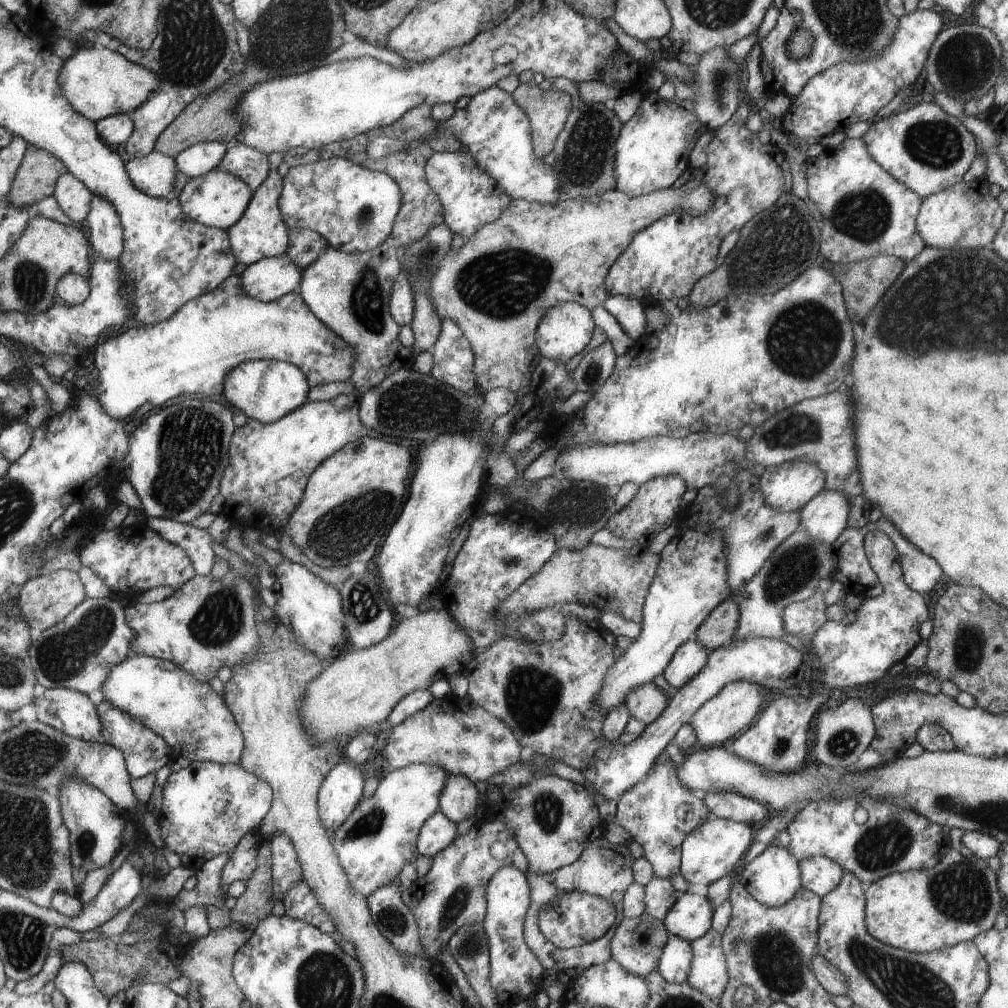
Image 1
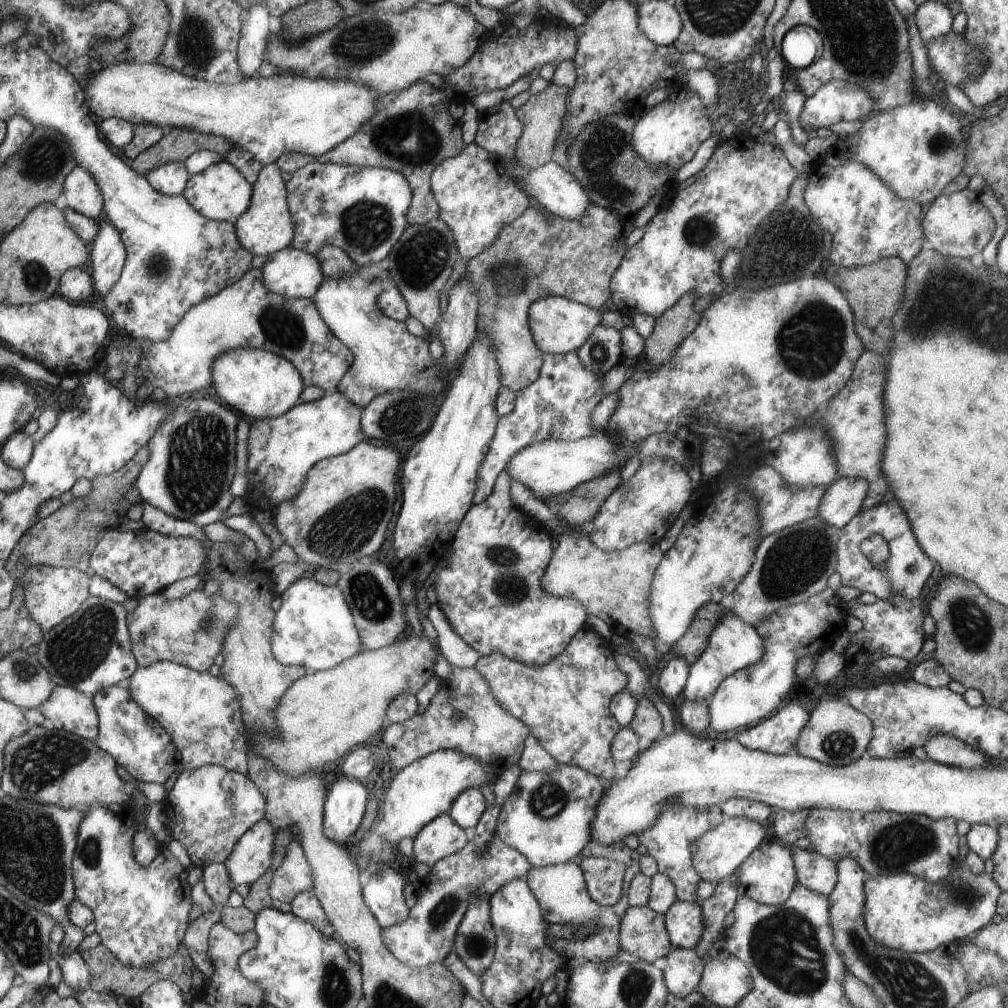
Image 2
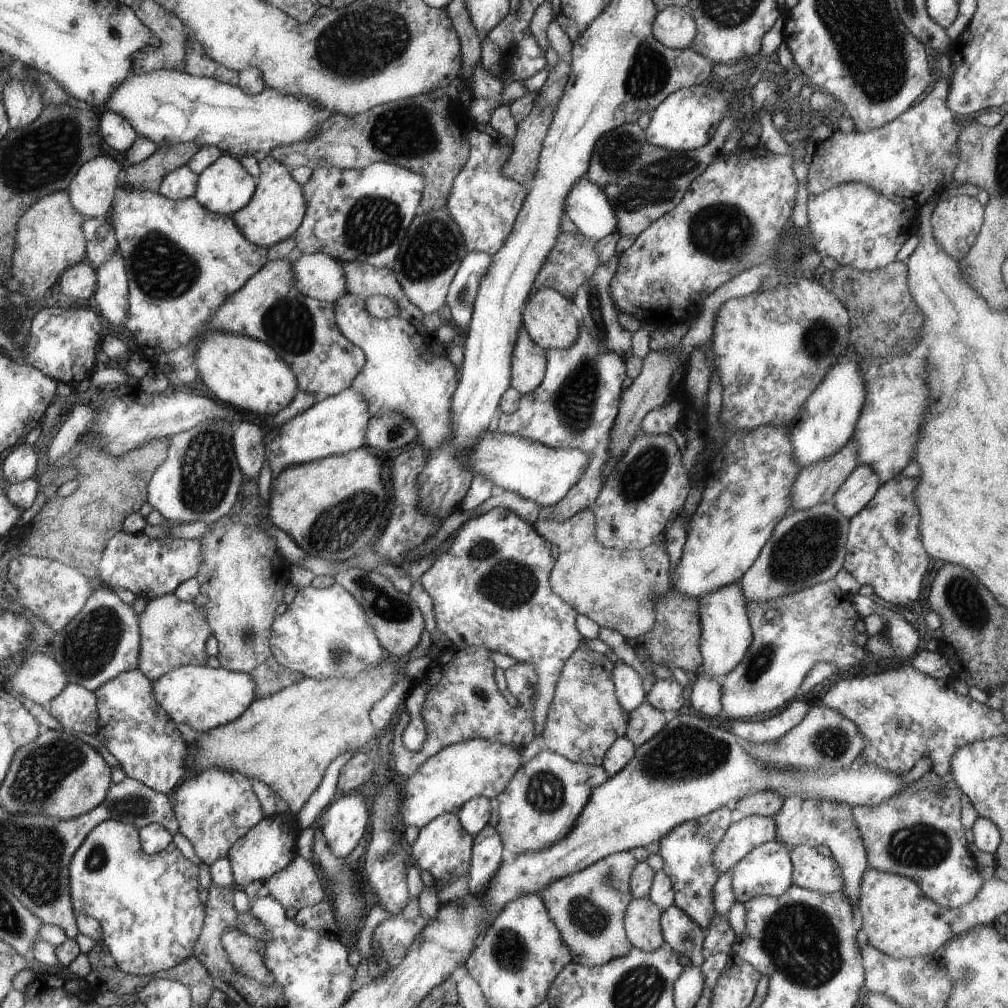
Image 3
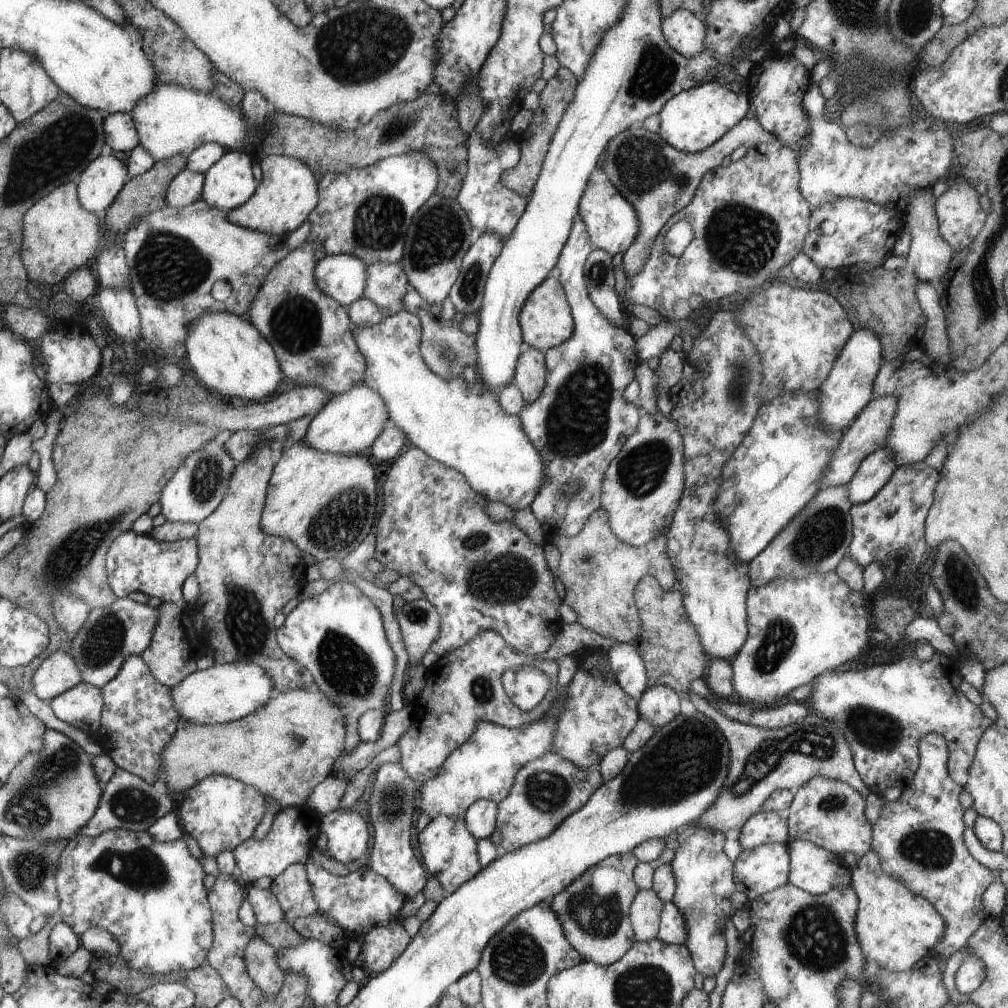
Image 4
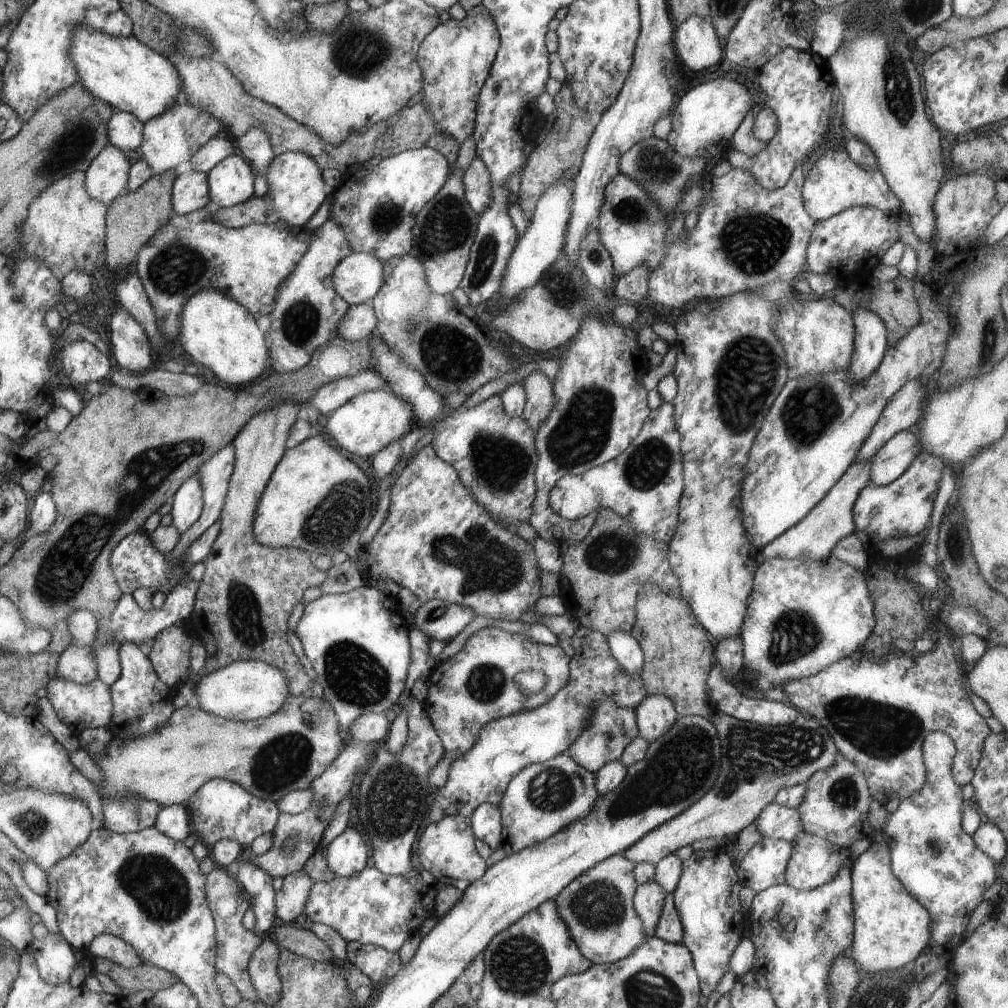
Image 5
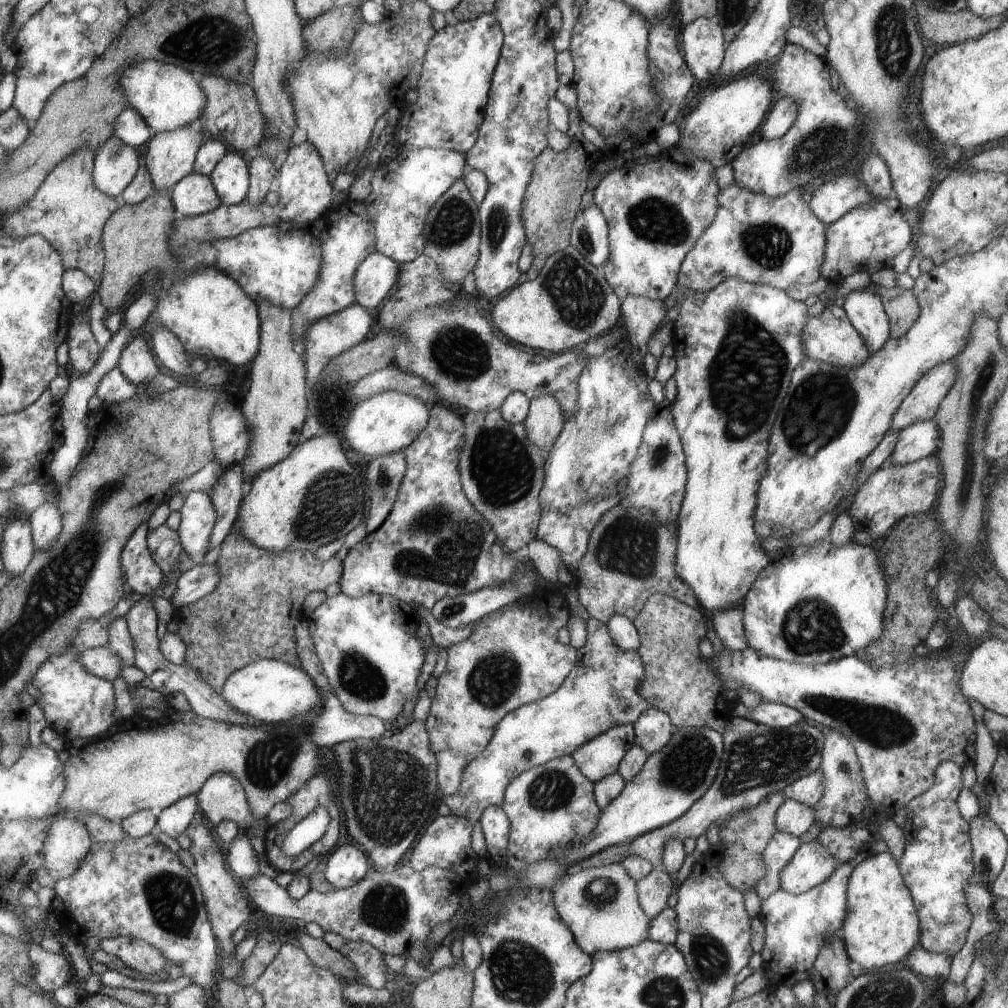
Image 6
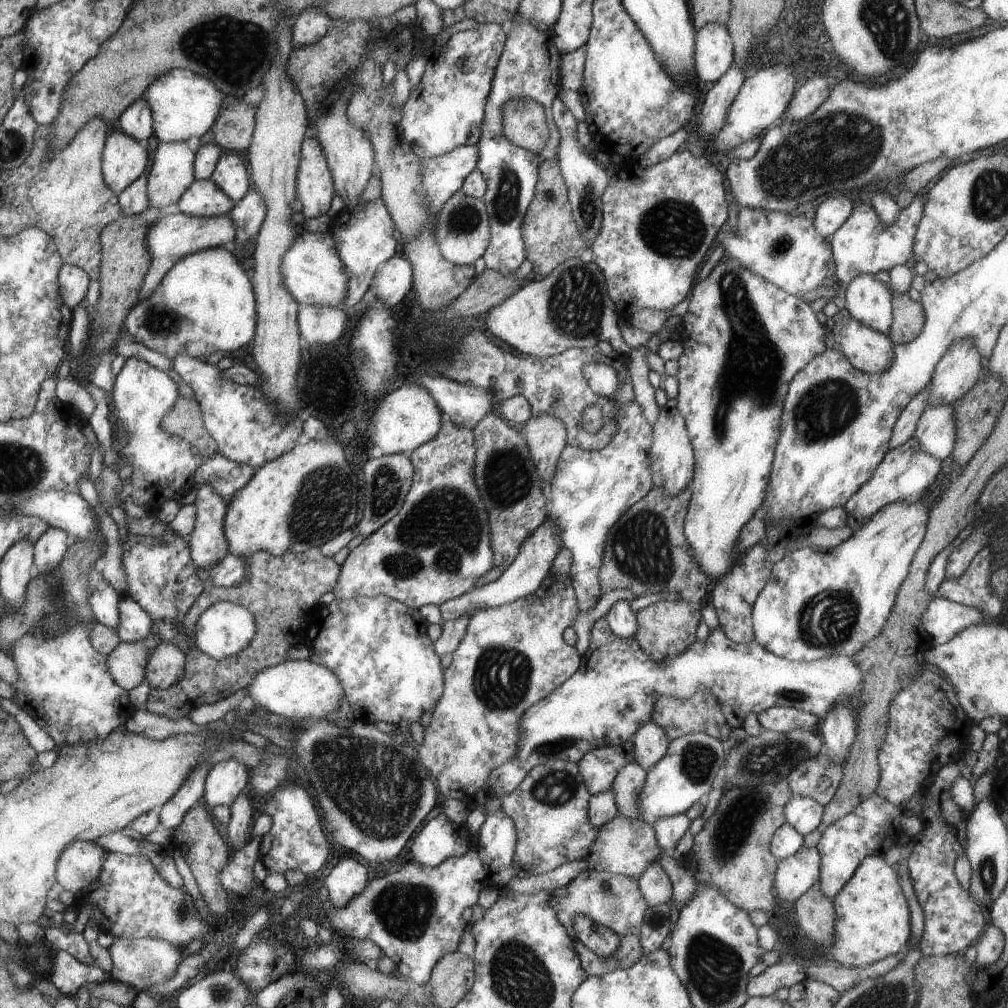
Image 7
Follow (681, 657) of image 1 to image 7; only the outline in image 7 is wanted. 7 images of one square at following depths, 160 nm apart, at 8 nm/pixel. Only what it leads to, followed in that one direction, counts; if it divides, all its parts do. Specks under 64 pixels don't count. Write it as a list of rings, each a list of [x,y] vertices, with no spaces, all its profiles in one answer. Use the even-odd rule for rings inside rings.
[[[652,720],[638,728],[631,738],[634,761],[649,771],[666,754],[669,738]]]

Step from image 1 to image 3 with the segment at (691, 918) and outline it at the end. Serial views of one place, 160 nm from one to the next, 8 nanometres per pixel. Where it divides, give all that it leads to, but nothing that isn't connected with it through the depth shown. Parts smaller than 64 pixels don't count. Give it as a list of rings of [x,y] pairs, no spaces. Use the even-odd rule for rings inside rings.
[[[674,904],[663,910],[660,924],[666,944],[672,950],[688,956],[693,966],[701,970],[704,962],[704,931]]]

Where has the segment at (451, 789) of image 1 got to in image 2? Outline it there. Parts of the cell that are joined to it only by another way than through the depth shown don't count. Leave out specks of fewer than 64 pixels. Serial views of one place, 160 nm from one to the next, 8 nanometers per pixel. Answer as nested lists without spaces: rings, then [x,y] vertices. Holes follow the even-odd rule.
[[[472,787],[463,790],[454,799],[448,814],[463,829],[474,828],[480,822],[480,818],[487,811],[487,808],[482,792]]]

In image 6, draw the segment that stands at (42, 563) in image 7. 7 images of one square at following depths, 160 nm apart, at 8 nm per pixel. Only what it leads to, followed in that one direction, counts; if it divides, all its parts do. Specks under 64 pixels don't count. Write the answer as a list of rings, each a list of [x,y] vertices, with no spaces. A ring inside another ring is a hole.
[[[49,503],[40,505],[36,511],[28,515],[36,551],[48,550],[56,544],[63,529],[61,515],[59,508]]]

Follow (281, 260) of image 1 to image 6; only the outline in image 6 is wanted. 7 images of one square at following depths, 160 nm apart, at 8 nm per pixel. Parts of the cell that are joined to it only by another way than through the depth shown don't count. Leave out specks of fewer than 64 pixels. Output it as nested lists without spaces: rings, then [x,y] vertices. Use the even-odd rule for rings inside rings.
[[[377,250],[358,265],[354,286],[358,304],[364,308],[380,308],[394,292],[399,264]]]

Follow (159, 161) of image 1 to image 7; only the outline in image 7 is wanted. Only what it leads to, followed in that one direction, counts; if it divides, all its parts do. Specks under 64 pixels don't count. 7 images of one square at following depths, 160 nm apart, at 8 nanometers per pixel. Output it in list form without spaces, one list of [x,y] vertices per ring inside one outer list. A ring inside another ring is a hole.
[[[196,179],[177,202],[180,213],[197,217],[229,215],[236,203],[209,179]]]

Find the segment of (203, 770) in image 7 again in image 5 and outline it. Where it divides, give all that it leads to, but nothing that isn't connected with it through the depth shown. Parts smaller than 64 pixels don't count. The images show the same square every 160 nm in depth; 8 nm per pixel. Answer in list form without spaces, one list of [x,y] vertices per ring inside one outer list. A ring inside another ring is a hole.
[[[170,805],[159,810],[155,820],[156,830],[175,841],[183,841],[190,835],[190,812],[187,805]]]

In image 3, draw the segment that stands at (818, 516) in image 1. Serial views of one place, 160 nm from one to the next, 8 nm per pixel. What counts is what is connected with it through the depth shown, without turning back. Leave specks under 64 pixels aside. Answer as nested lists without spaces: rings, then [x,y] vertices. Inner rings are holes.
[[[859,464],[833,496],[835,507],[850,518],[874,498],[880,485],[879,474],[871,466]]]

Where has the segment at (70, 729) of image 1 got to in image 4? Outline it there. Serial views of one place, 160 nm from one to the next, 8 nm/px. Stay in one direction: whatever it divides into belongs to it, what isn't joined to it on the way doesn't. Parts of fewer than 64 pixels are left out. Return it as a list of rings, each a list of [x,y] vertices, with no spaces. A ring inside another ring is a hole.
[[[80,683],[65,693],[51,698],[49,705],[62,722],[94,736],[104,713],[104,695],[90,683]]]

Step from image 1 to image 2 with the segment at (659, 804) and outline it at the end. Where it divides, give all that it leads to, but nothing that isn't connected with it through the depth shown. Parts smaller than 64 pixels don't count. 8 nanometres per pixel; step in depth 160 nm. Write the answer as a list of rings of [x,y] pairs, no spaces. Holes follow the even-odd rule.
[[[667,803],[659,814],[655,825],[638,835],[639,844],[646,846],[647,854],[657,862],[659,872],[665,874],[674,883],[678,901],[701,904],[698,895],[696,895],[698,882],[701,881],[701,878],[692,862],[691,843],[725,819],[726,815],[718,805],[698,810],[682,803],[674,803],[673,805]]]

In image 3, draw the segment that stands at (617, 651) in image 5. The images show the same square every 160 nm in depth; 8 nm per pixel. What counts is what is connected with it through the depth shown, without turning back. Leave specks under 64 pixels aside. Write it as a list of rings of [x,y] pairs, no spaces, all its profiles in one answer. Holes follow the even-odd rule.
[[[622,661],[613,666],[611,673],[618,702],[630,714],[646,701],[648,685],[637,670]]]

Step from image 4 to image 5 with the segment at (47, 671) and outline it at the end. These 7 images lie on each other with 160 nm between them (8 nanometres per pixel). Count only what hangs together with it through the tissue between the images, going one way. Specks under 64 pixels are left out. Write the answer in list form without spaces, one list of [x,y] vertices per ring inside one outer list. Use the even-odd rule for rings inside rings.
[[[70,644],[69,648],[61,654],[55,676],[86,684],[98,680],[100,671],[97,668],[97,658],[92,647],[79,648]]]

